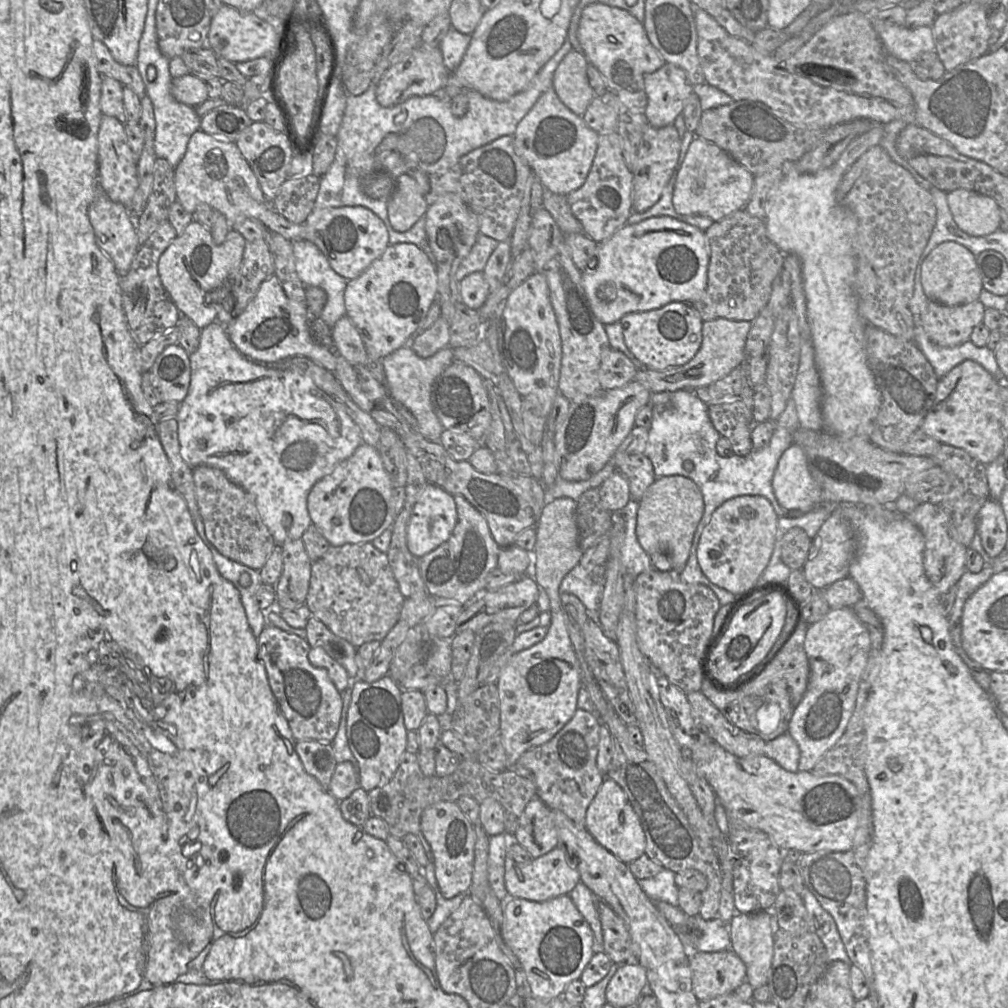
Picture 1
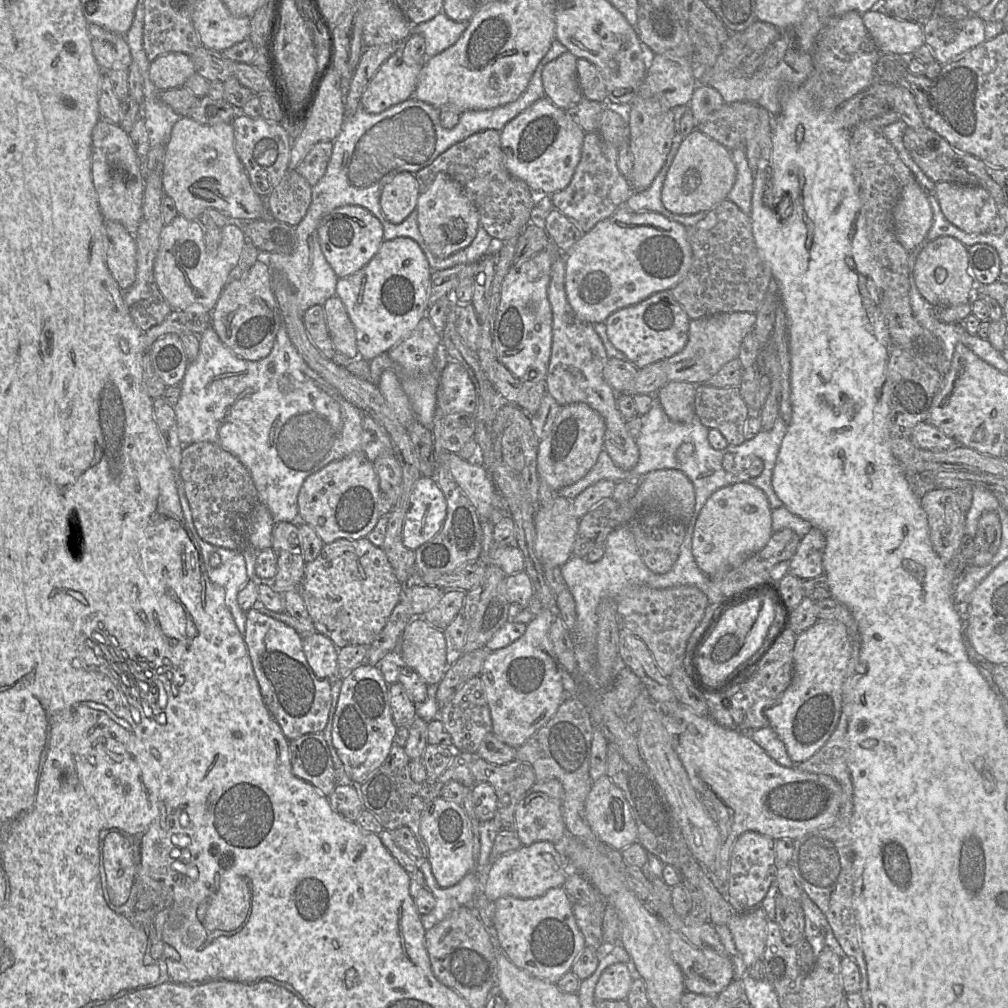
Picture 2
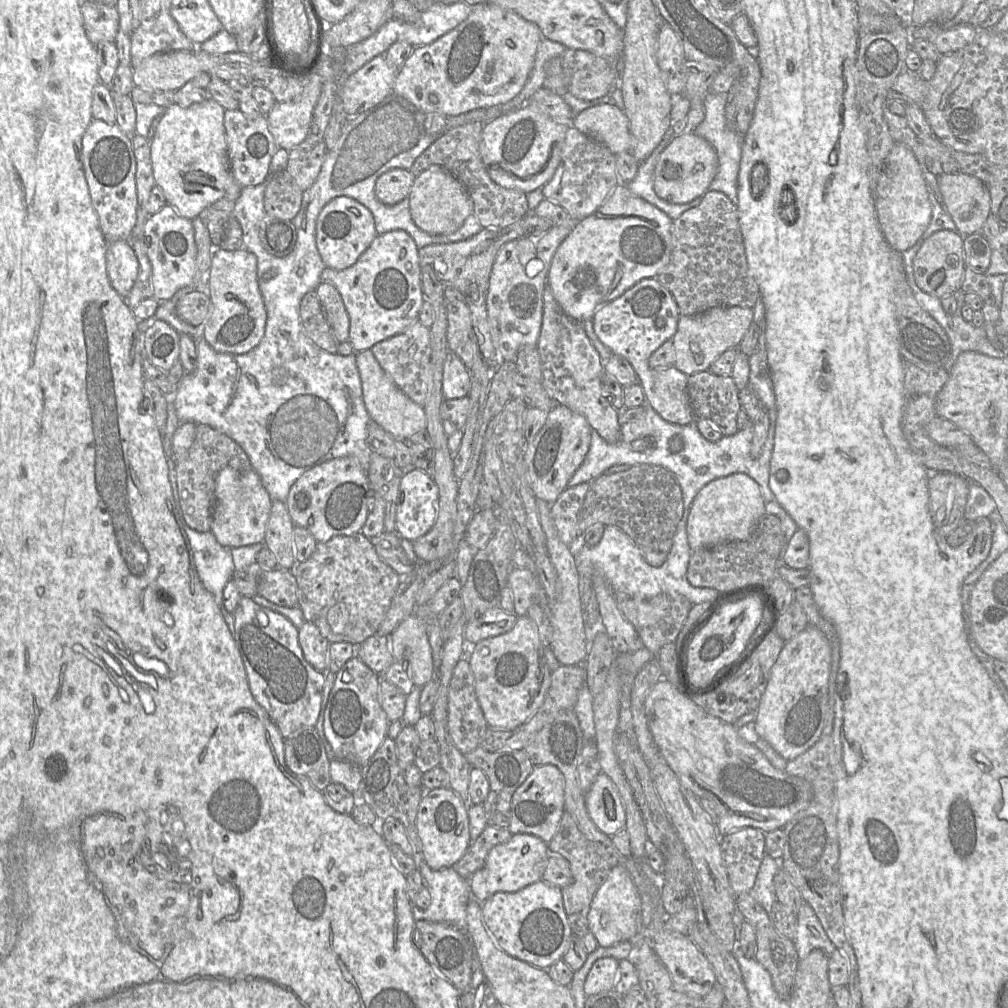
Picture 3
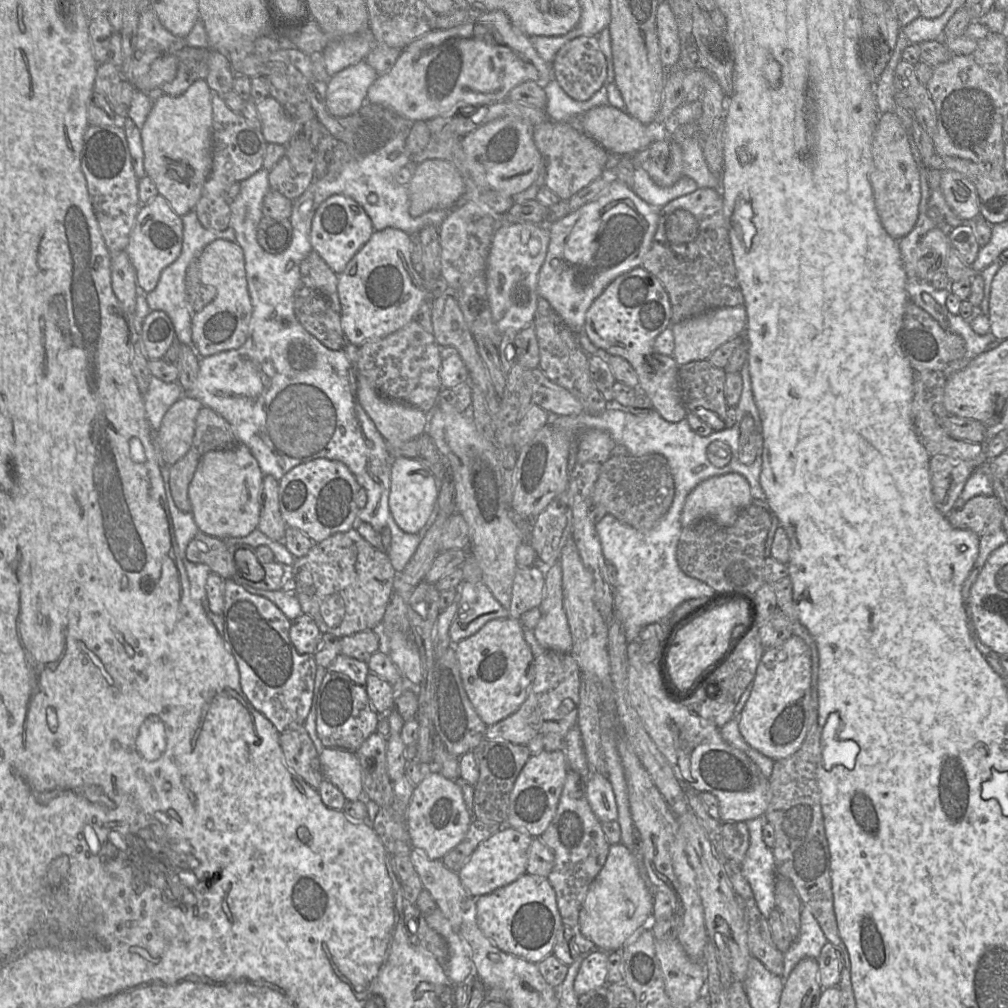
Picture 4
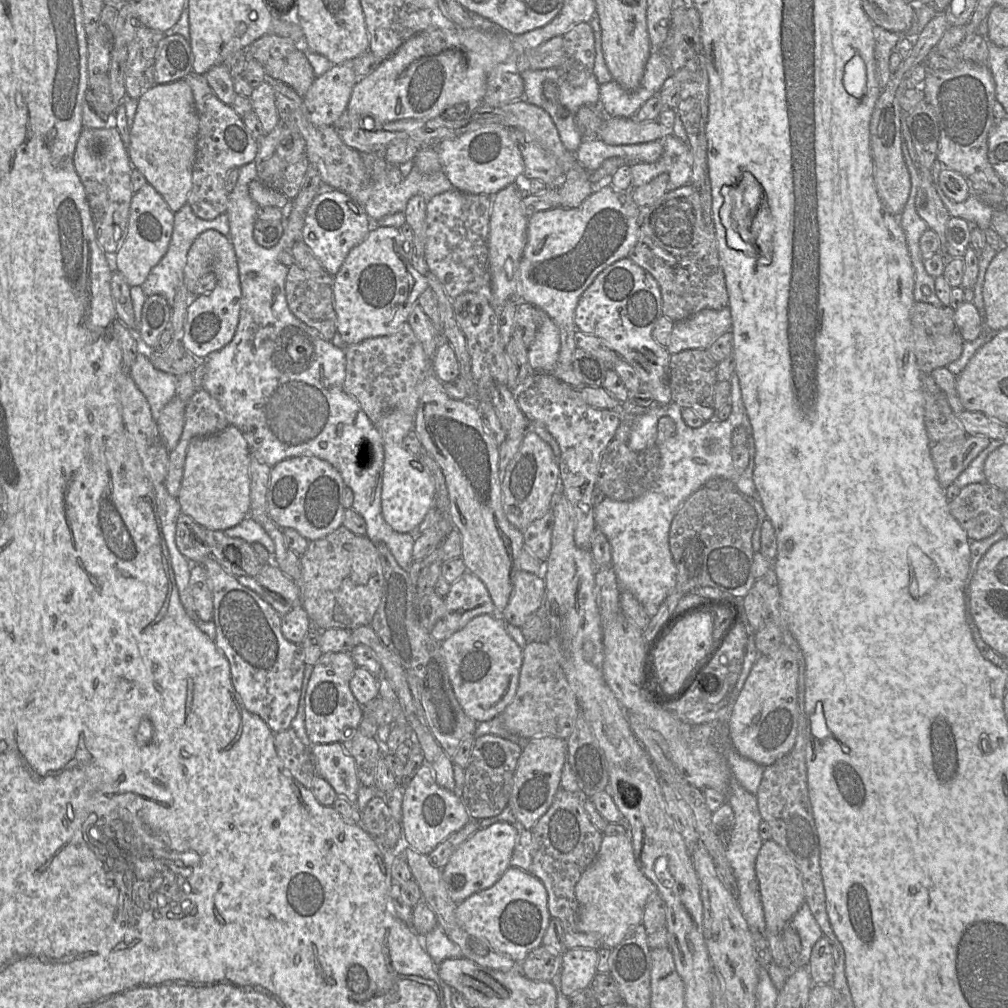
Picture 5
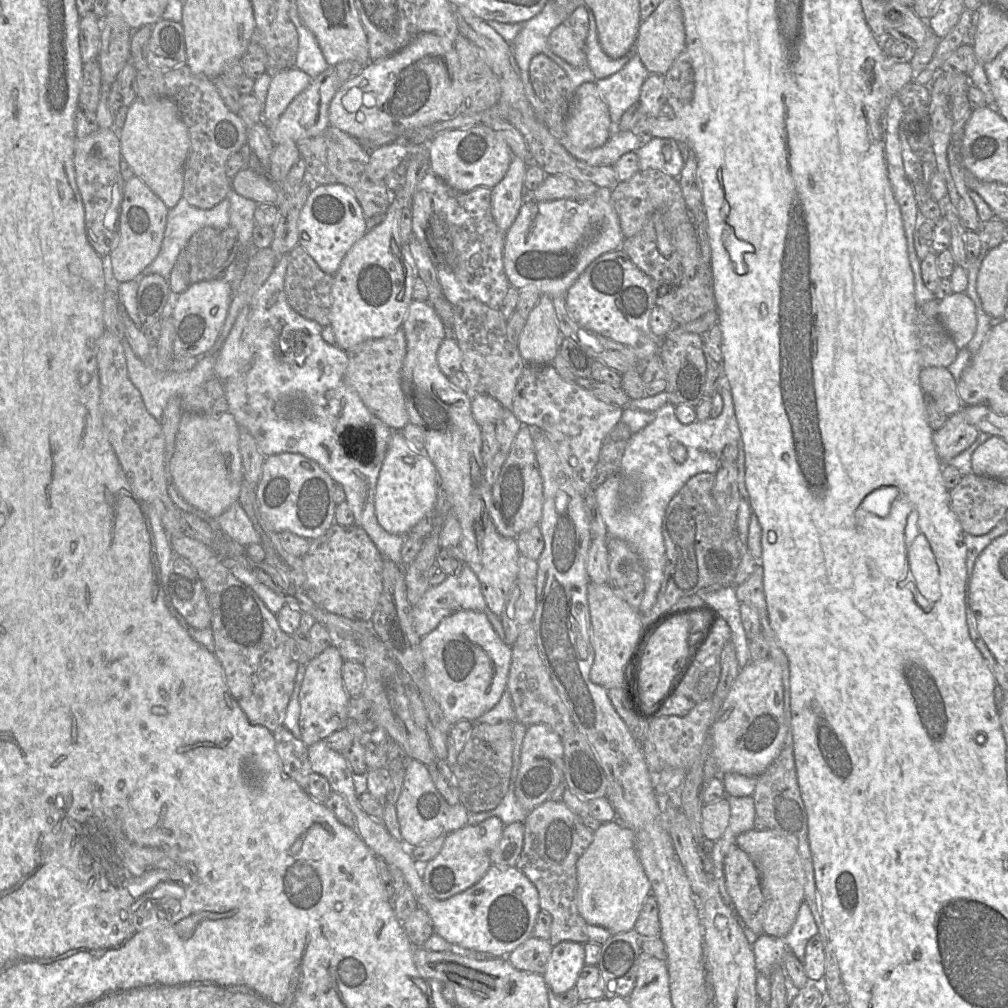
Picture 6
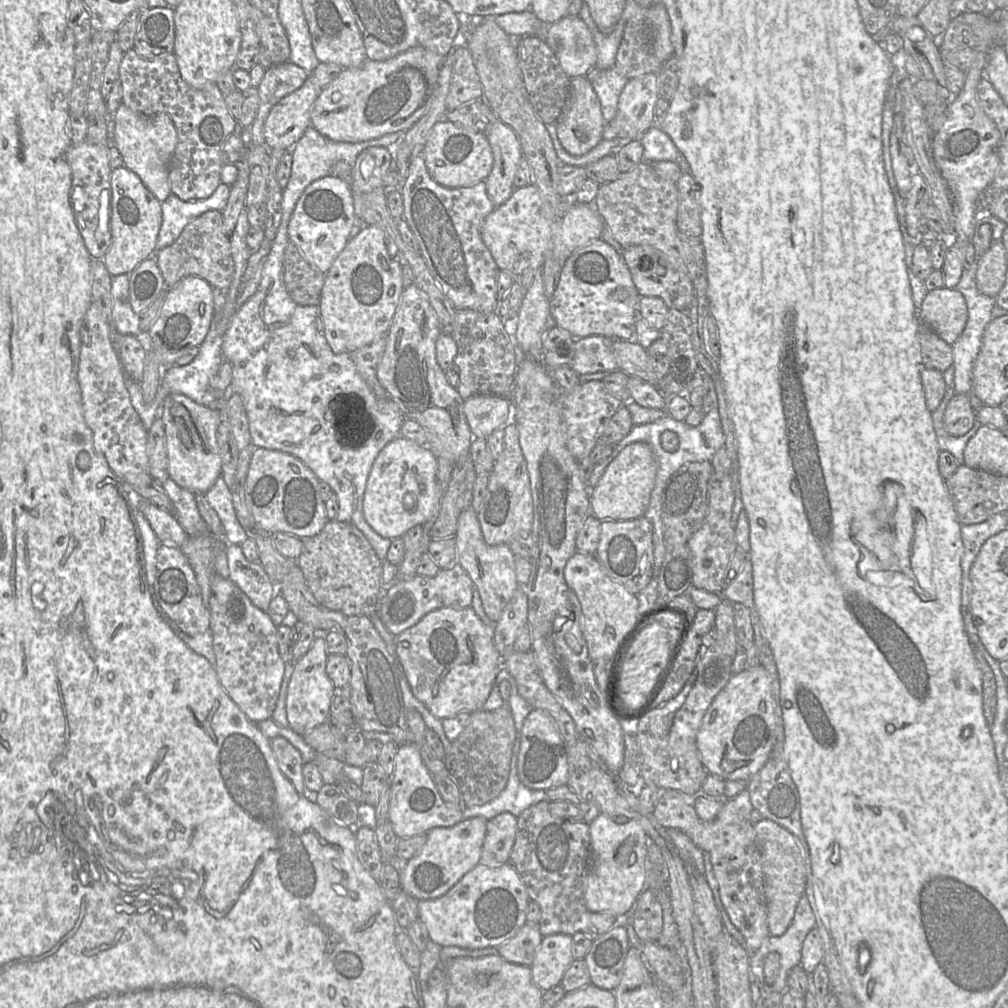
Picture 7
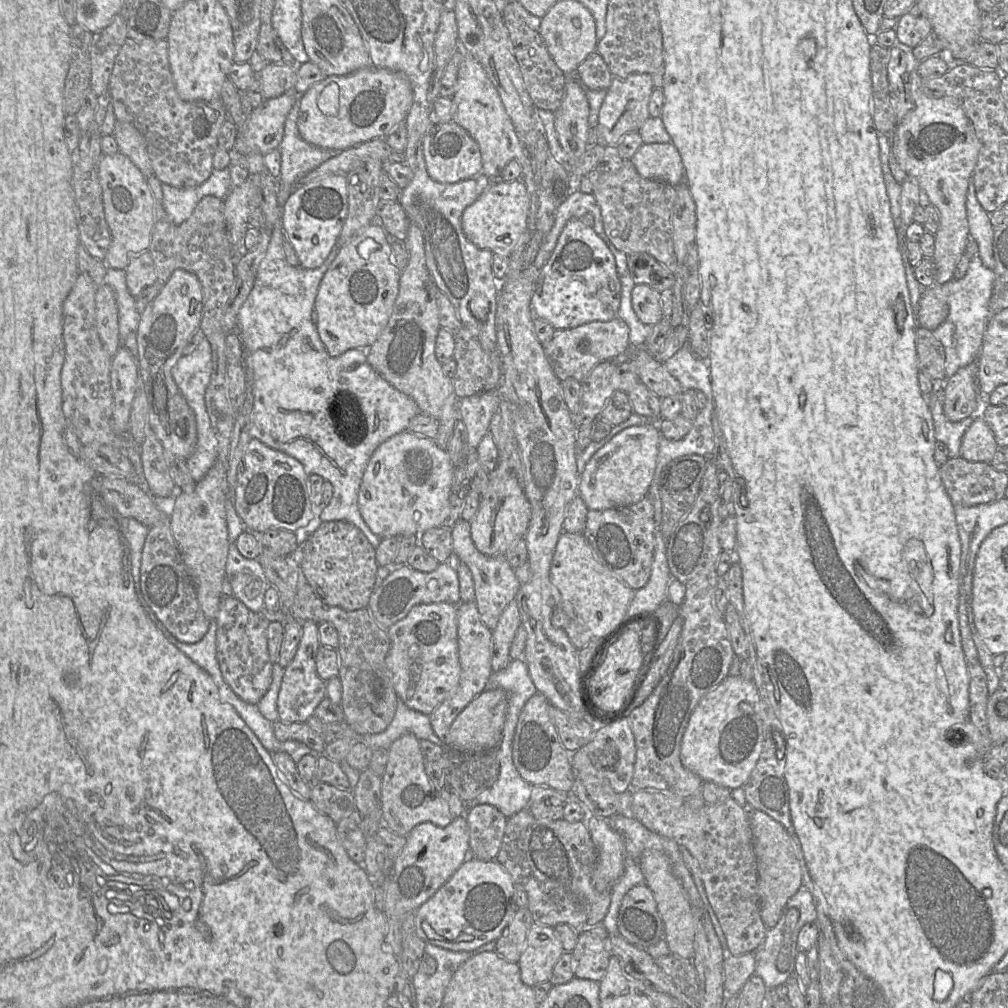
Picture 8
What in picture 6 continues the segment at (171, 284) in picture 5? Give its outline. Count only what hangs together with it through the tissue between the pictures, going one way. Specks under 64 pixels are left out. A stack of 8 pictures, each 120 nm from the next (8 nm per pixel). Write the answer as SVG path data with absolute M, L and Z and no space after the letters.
M182 197L177 205L168 211L167 224L160 252L155 260L141 272L143 277L149 274L159 274L168 280L181 251L195 232L206 226L223 230L229 225L230 201L228 198L211 209L199 209L190 205Z

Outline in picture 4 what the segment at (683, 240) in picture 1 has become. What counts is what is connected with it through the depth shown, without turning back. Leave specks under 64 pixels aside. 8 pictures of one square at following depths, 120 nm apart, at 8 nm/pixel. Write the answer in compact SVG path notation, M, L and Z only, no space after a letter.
M612 179L607 189L604 192L601 192L600 195L597 196L591 202L585 204L580 207L576 211L568 213L563 218L558 221L550 224L548 226L550 241L547 249L547 254L544 260L544 263L538 274L538 282L537 282L537 291L539 297L545 298L555 312L561 317L564 323L569 327L569 329L577 336L577 333L580 333L581 328L584 327L585 324L585 316L586 312L594 302L594 300L601 295L604 289L618 276L629 272L637 267L640 267L643 261L645 254L651 248L651 244L654 238L654 234L657 229L658 224L658 210L648 203L643 201L631 188L627 185L623 184L619 180Z

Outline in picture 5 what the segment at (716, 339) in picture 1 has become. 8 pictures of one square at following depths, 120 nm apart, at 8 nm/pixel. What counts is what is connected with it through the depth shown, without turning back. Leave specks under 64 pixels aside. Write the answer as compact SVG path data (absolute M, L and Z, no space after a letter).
M728 307L721 310L705 309L677 323L667 345L672 354L690 349L708 349L722 334L730 332L732 325Z

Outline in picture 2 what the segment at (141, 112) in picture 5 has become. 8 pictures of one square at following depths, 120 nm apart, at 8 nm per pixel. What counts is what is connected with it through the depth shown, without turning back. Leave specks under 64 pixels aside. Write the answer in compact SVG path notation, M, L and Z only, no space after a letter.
M181 116L165 146L162 187L165 195L174 201L178 214L187 220L196 220L208 208L217 209L232 219L271 218L266 209L266 197L255 192L235 151L231 123L203 125Z

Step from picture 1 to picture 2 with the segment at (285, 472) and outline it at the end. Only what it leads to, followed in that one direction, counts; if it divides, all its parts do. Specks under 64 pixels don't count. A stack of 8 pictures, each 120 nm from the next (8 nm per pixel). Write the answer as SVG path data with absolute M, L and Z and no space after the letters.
M282 325L277 332L275 343L273 345L273 348L272 348L270 354L266 358L258 360L258 361L245 360L245 359L240 358L239 356L235 355L233 353L233 351L221 341L217 332L214 330L214 328L212 326L209 326L202 334L200 334L199 339L200 339L200 347L199 347L198 356L193 361L190 361L190 363L187 367L187 370L185 372L185 376L181 382L180 397L179 397L177 404L174 407L176 421L177 421L178 437L179 437L181 443L183 445L189 445L189 444L192 444L195 442L207 441L207 442L217 444L220 447L222 447L223 449L229 451L230 453L235 455L241 461L241 463L248 469L248 471L253 479L254 485L257 489L259 501L266 505L266 507L270 511L275 523L279 523L279 522L303 523L299 520L299 510L298 510L298 502L297 502L298 501L298 494L299 494L299 491L300 491L300 488L301 488L303 482L305 481L305 479L308 476L318 472L319 470L321 470L322 468L324 468L325 466L327 466L331 462L334 462L334 461L340 460L342 458L345 458L347 456L350 456L353 453L361 453L362 452L362 419L363 419L363 415L364 415L363 412L361 410L359 410L356 406L351 404L349 401L347 401L337 391L337 389L335 389L333 386L328 384L321 376L319 376L314 370L312 370L307 365L307 363L303 360L303 358L301 357L301 355L298 353L297 349L295 348L295 346L291 342L289 336L288 336L287 329L285 328L284 325Z

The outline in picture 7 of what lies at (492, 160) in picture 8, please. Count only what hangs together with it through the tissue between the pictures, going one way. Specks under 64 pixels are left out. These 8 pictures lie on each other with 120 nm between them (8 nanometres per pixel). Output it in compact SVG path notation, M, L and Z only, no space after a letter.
M503 121L492 124L485 136L493 152L493 166L485 182L489 198L498 207L514 191L514 177L524 156L516 133Z

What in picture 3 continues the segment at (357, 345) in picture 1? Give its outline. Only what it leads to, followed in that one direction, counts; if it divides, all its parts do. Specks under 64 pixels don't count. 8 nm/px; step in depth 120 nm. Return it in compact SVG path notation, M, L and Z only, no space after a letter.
M322 281L314 292L319 298L335 339L339 343L348 341L350 319L340 293L326 281Z

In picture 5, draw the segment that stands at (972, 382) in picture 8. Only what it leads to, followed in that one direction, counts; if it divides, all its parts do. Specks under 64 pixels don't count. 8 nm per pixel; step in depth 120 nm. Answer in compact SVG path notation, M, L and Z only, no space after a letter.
M971 435L951 442L931 443L931 457L940 485L946 489L989 443L987 437Z

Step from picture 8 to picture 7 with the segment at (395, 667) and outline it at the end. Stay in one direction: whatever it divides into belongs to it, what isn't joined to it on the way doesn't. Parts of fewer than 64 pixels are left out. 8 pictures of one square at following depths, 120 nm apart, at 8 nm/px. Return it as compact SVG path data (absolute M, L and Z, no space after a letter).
M447 607L428 613L416 625L397 636L396 653L413 695L440 720L483 709L503 664L493 641L492 629L481 621L471 607Z

